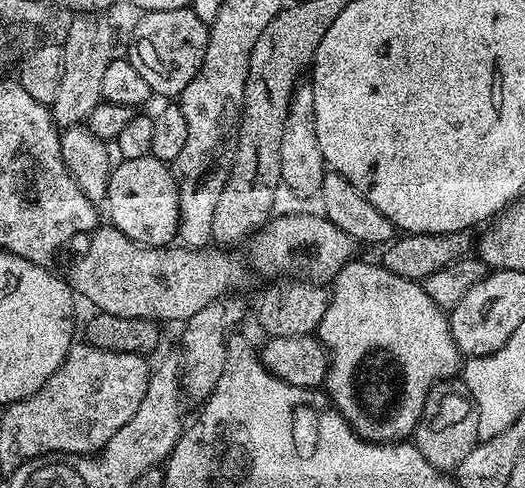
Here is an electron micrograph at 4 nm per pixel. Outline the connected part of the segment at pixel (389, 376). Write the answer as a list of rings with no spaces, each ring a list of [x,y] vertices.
[[[360,258],[349,261],[331,282],[327,314],[317,327],[316,337],[329,354],[327,395],[356,436],[371,444],[391,444],[412,437],[425,412],[425,400],[434,384],[458,375],[463,357],[449,333],[448,315],[431,298],[418,281],[399,278],[392,267],[364,264]]]

